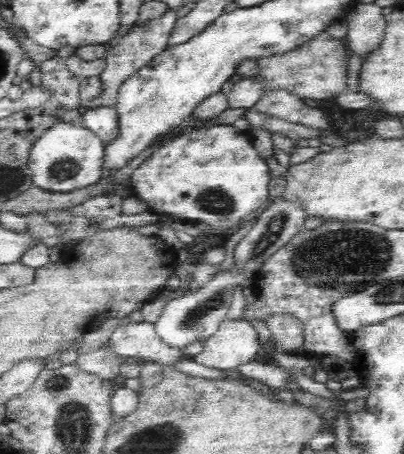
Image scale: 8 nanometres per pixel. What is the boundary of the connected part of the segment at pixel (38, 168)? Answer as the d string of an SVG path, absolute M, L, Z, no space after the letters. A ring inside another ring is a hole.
M64 121L55 122L30 145L26 169L35 187L53 193L67 193L99 181L103 150L103 140L85 126Z

